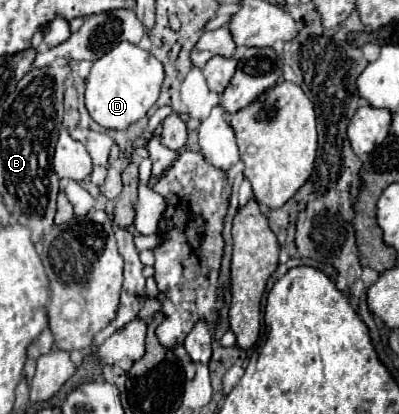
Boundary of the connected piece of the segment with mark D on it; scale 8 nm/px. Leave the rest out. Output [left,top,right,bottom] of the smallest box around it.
[85,43,165,131]

